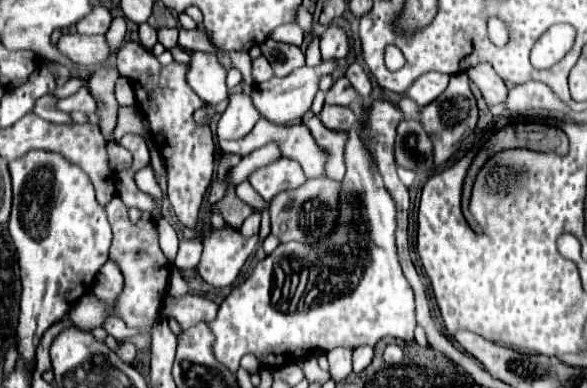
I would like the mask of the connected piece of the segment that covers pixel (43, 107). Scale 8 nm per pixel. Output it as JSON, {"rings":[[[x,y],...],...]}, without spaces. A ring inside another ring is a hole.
{"rings":[[[47,94],[36,101],[33,112],[37,116],[41,116],[43,120],[53,122],[53,124],[75,124],[69,114],[55,110],[55,102],[57,102],[55,97]]]}

